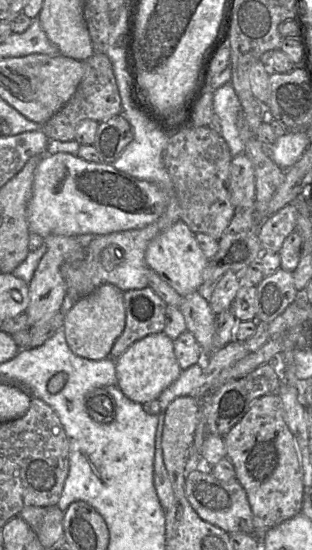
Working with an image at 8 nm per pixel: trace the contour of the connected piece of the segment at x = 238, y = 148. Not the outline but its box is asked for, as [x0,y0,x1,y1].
[213,83,244,158]

